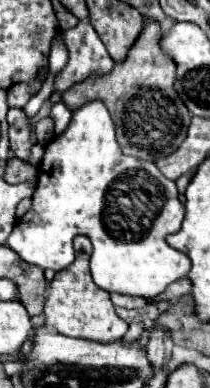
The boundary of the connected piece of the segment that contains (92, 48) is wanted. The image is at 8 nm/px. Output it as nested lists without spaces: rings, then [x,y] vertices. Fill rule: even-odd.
[[[79,22],[65,32],[69,62],[55,78],[55,90],[63,92],[89,74],[105,74],[113,68],[113,58],[89,22]]]

